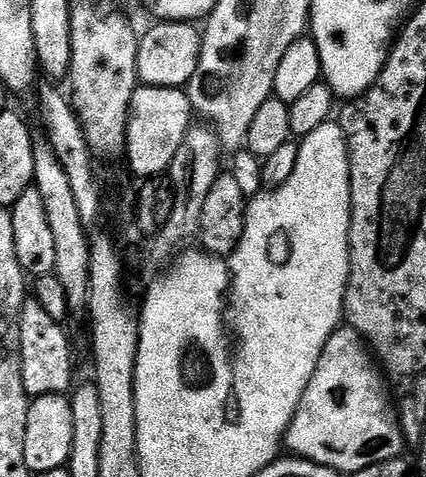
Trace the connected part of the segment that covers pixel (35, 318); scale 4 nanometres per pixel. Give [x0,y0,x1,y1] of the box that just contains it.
[20,300,75,400]

